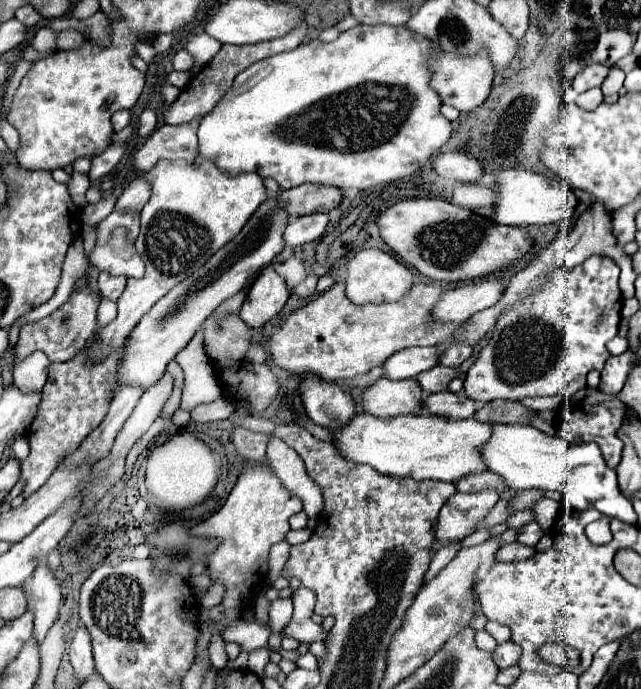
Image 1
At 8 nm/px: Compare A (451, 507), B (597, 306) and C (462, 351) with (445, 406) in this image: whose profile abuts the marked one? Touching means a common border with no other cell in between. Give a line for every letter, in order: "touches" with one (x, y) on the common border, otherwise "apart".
A: apart
B: touches (470, 398)
C: apart

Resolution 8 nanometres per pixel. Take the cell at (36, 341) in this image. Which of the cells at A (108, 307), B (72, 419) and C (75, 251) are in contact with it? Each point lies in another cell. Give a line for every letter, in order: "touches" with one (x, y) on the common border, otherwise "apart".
A: touches (96, 313)
B: touches (69, 359)
C: touches (52, 311)

